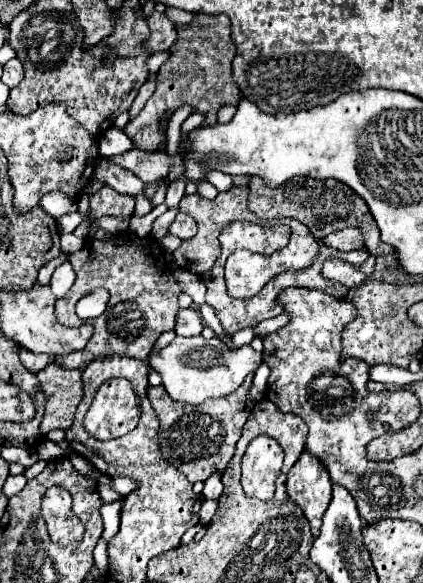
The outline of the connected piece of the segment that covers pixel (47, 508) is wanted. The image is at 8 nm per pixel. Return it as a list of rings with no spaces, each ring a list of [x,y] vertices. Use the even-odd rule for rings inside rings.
[[[54,485],[42,497],[42,515],[54,543],[67,545],[79,541],[84,525],[72,511],[72,497],[66,489]]]

